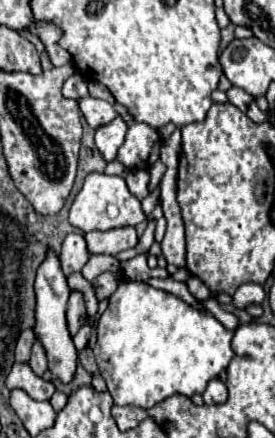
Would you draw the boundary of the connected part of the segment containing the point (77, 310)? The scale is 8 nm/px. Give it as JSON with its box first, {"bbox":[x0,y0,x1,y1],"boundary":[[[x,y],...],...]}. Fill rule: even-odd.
{"bbox":[67,290,87,336],"boundary":[[[73,290],[67,302],[67,324],[69,324],[69,334],[75,336],[75,332],[81,328],[81,324],[85,324],[87,314],[85,314],[85,302],[83,302],[83,294],[79,290]]]}

